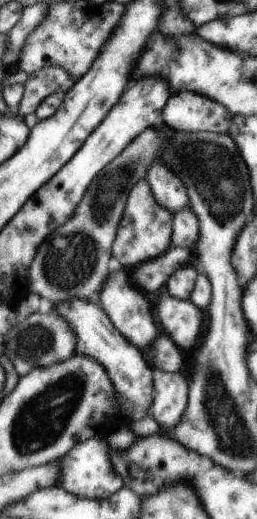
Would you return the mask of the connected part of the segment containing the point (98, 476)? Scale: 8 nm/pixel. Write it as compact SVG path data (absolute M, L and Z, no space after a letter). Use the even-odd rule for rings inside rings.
M92 437L76 445L62 458L62 473L59 486L76 496L90 499L108 499L124 487L124 480L112 465L108 455L109 446L105 437Z

